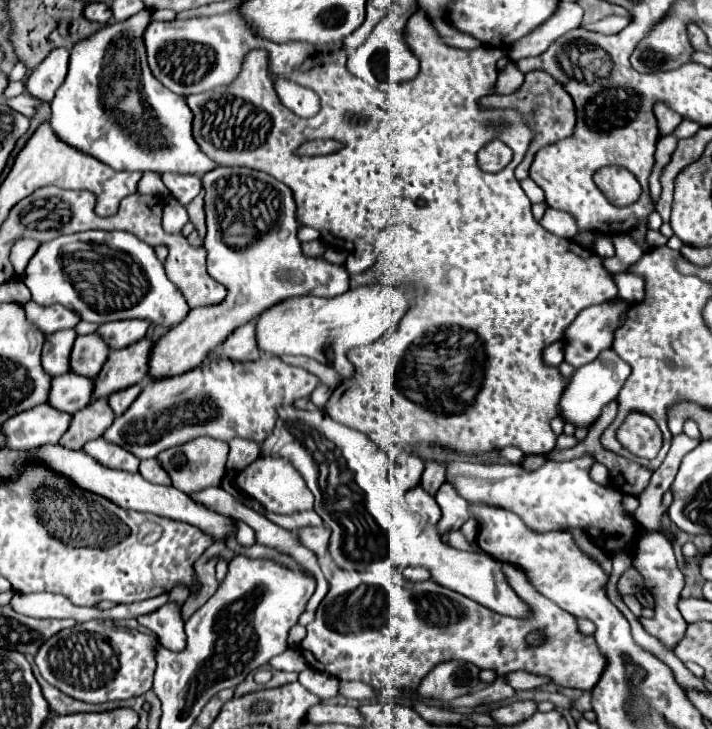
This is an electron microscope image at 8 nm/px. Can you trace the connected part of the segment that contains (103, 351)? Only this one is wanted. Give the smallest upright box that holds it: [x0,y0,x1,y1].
[71,336,109,378]

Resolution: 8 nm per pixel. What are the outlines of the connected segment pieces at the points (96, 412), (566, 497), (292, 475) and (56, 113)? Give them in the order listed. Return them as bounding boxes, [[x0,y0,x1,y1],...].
[[59,398,115,450],[445,456,637,554],[235,456,313,514],[50,10,215,176]]

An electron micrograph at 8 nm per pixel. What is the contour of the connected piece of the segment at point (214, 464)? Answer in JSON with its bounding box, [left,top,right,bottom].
[157,436,229,494]

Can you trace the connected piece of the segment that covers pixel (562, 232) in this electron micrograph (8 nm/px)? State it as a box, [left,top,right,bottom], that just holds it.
[540,208,578,239]

